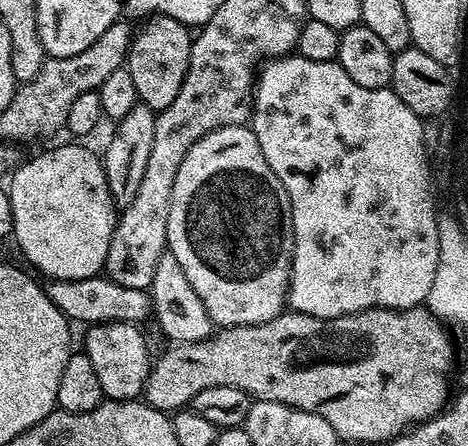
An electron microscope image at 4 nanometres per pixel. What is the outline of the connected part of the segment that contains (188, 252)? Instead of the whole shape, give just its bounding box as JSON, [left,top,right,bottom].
[167,124,293,328]

